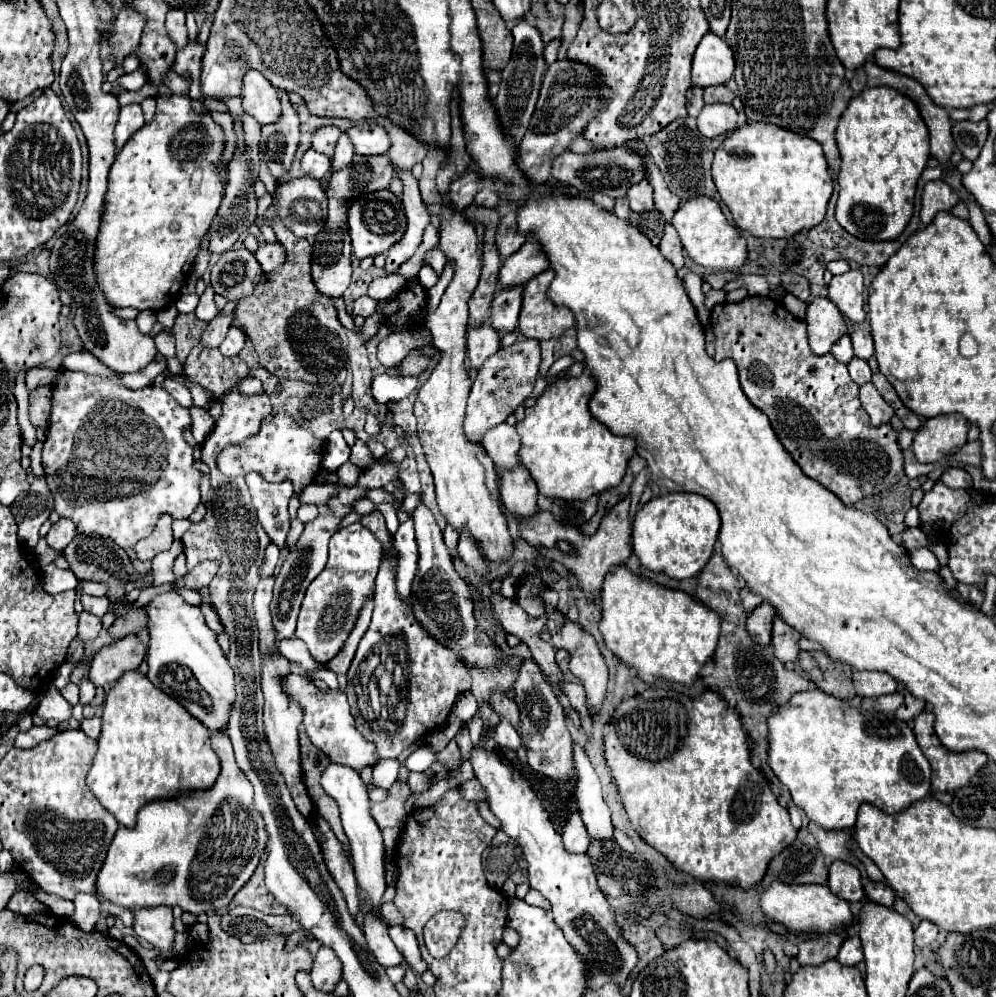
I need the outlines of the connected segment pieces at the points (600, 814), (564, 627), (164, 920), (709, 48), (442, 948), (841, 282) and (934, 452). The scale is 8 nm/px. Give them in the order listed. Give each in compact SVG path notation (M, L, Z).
M581 744L573 746L575 750L575 768L577 768L577 788L575 788L575 804L581 812L581 818L591 836L601 840L613 838L613 826L609 818L609 808L601 796L601 782L589 764L589 758Z
M557 608L547 616L547 624L545 624L549 630L551 630L551 636L553 636L553 646L559 650L567 650L569 654L569 672L581 680L583 688L585 688L585 694L587 694L587 708L589 708L589 714L595 716L601 706L603 706L603 700L607 698L607 680L609 680L609 672L607 672L607 666L605 666L605 660L597 648L597 642L595 638L579 624L579 622L571 622L563 612L559 612Z
M157 906L157 908L143 908L143 910L133 910L135 914L135 926L133 930L137 932L139 938L149 942L153 948L161 950L165 958L169 960L175 950L175 928L173 928L173 916L171 908Z
M707 32L699 42L693 58L691 80L693 86L707 88L725 84L735 70L735 60L729 44L713 32Z
M437 912L425 924L425 944L434 958L443 958L457 944L461 930L465 928L465 916L457 912Z
M849 270L847 274L833 276L827 286L827 298L847 316L851 322L863 322L863 276L857 270Z
M961 414L929 418L913 440L913 452L919 462L939 462L957 452L967 442L967 420Z

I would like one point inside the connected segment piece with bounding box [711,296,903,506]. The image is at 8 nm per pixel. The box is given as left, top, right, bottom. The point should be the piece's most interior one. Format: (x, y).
(812, 403)

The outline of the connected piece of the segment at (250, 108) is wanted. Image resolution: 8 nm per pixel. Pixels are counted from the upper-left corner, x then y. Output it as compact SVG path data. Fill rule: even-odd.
M249 70L243 78L243 88L241 88L241 102L243 110L253 116L259 124L269 124L277 122L281 106L277 92L273 84L259 72L259 70Z

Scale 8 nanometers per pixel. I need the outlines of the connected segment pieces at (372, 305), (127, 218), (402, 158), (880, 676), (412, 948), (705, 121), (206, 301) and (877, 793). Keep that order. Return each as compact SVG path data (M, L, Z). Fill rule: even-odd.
M361 296L353 302L353 314L357 316L363 316L363 318L369 318L377 308L377 300L369 298L369 296Z
M173 94L169 100L157 98L157 112L151 124L145 124L133 138L119 150L105 194L101 226L95 242L95 280L105 300L113 308L137 308L159 312L175 302L177 294L193 268L193 260L203 234L215 218L223 184L219 180L223 150L223 130L207 114L197 114L183 94Z
M391 122L385 124L385 130L391 138L391 148L389 148L387 156L391 158L395 176L399 176L405 170L411 170L417 162L421 162L425 158L427 146L423 146L421 142L411 138L405 130L393 126Z
M853 672L853 676L857 696L861 698L879 698L897 690L897 682L885 672Z
M391 926L389 936L395 942L395 946L399 948L399 952L405 956L407 966L413 968L413 972L417 972L417 974L423 974L427 970L427 964L421 958L419 944L417 944L417 938L415 938L413 930L403 928L403 926Z
M707 104L697 116L697 128L703 136L715 138L737 126L737 110L731 104Z
M211 284L207 286L207 290L201 294L201 300L199 300L199 304L197 304L197 308L195 308L195 314L197 314L197 318L199 320L211 320L211 318L215 318L217 316L217 308L215 308L215 302L213 302L213 296L215 296L215 292L213 292L213 288L211 288Z
M819 688L799 692L791 702L769 718L769 766L791 792L795 806L823 830L851 830L859 806L871 804L885 814L897 814L931 796L931 768L915 742L907 722L887 712L861 712L845 700L823 694Z

